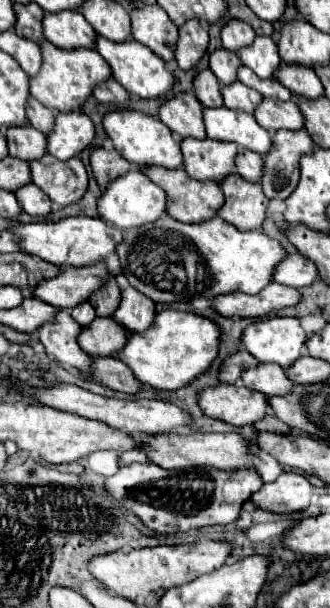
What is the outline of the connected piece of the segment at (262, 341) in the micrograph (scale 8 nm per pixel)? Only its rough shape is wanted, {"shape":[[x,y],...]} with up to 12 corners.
{"shape":[[297,318],[251,322],[241,342],[259,362],[289,368],[307,334]]}

